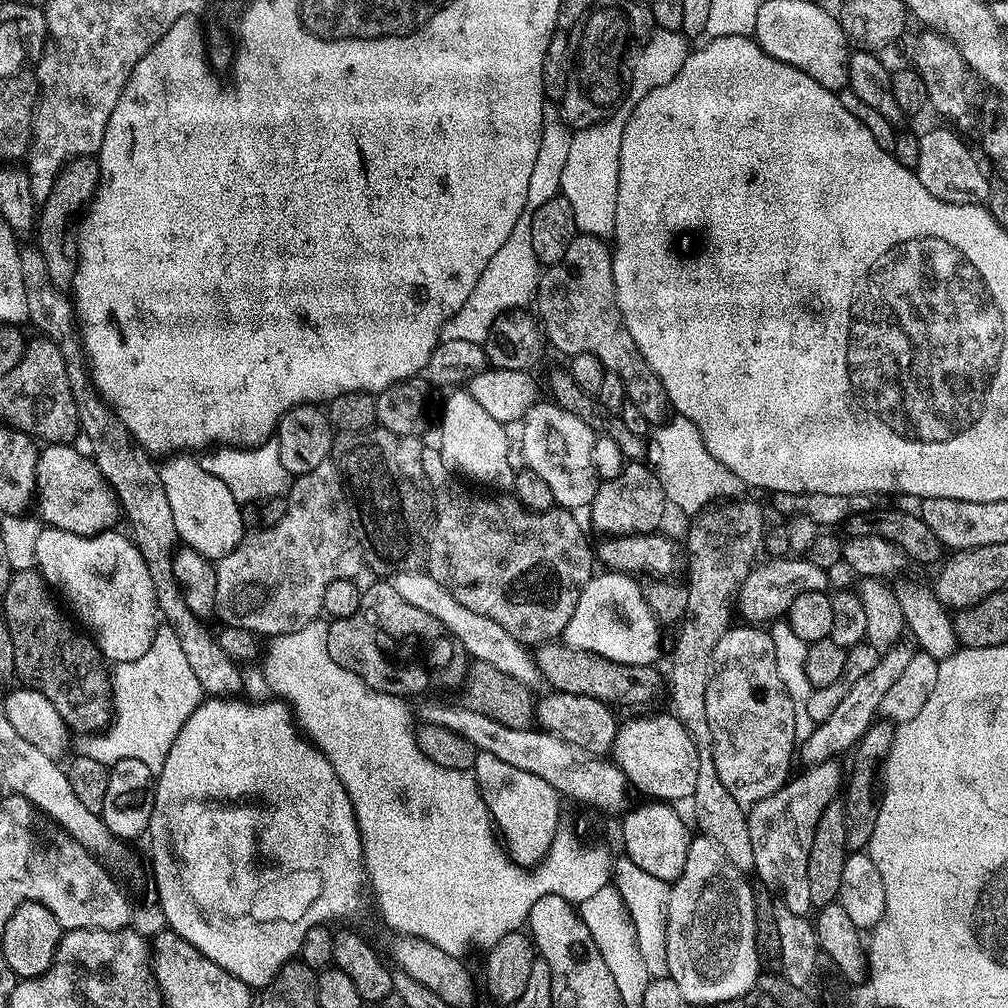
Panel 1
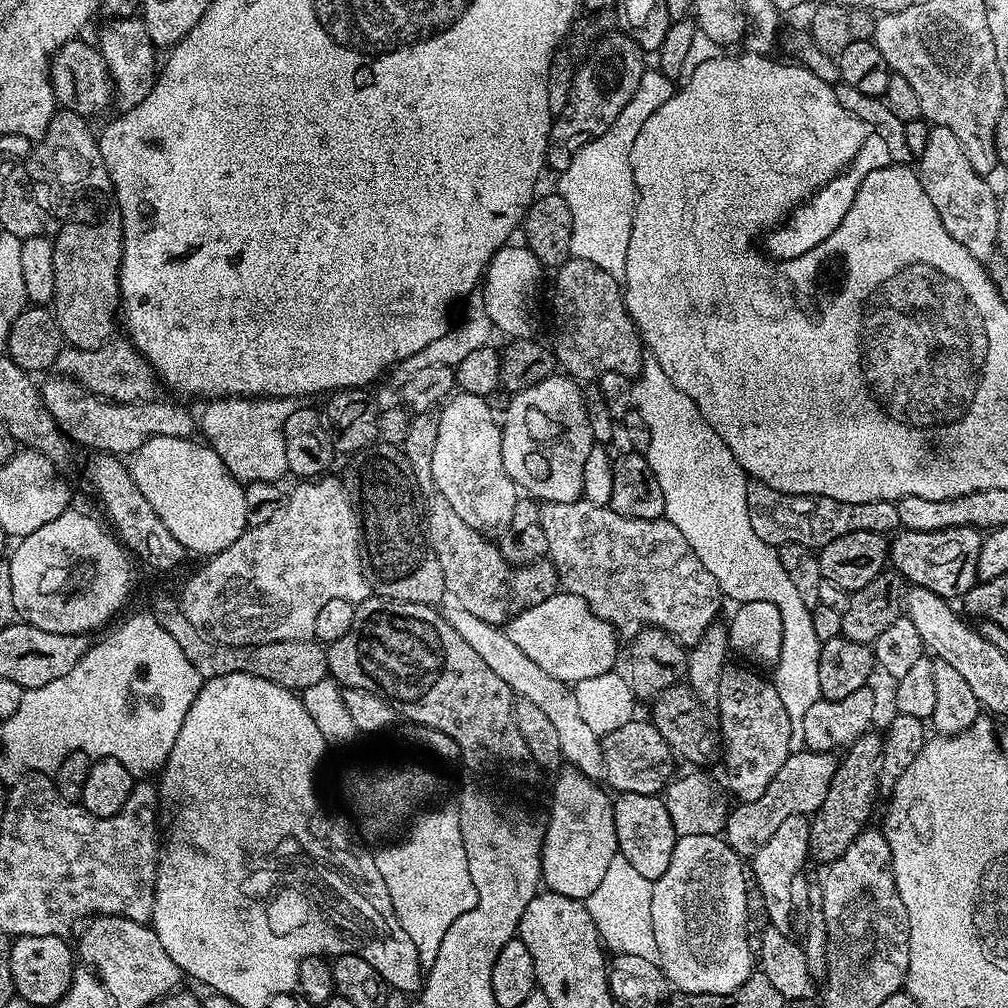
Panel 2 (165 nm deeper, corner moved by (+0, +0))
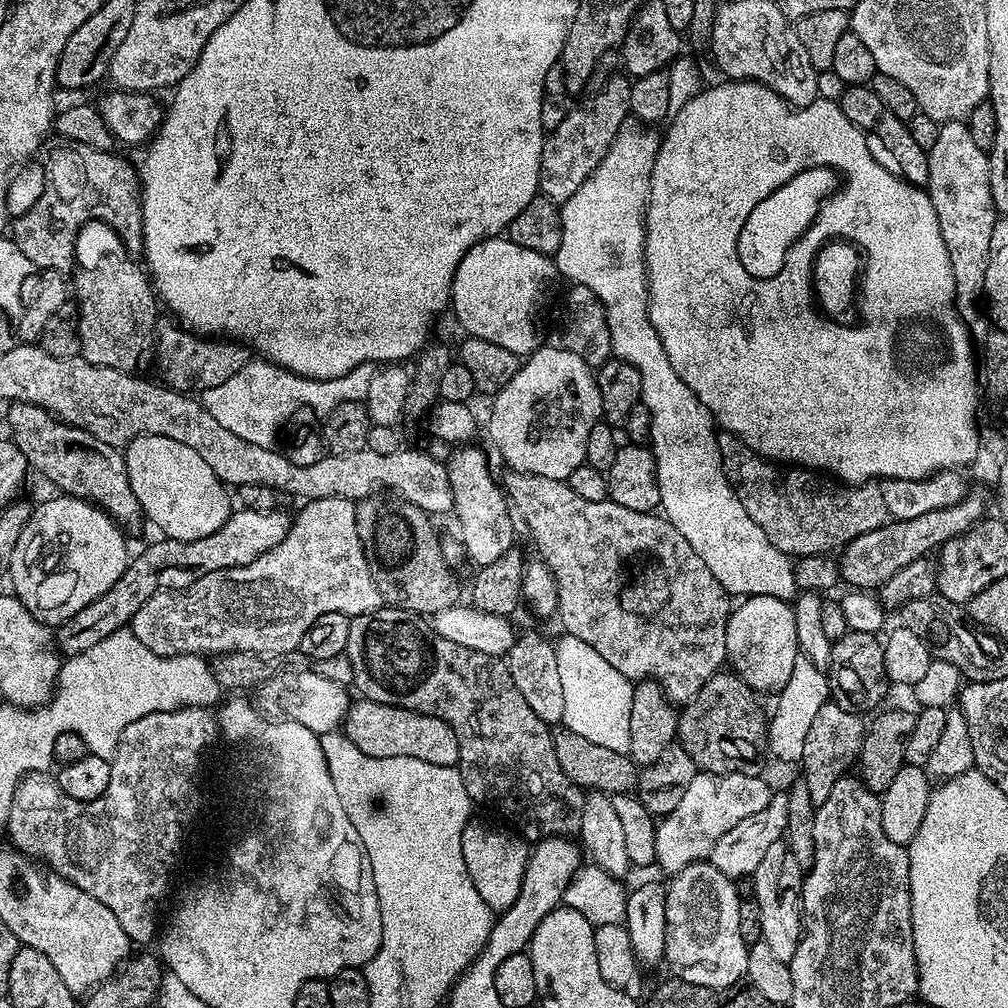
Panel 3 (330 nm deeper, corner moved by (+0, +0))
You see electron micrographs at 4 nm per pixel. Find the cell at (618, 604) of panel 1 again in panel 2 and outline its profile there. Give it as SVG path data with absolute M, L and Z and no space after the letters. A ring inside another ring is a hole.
M559 591L545 602L513 616L506 631L510 640L532 662L564 683L577 684L615 669L619 635L612 624L594 614L580 595Z

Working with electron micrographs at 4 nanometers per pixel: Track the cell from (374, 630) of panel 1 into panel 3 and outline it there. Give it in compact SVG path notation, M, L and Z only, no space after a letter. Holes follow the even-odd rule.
M381 606L365 616L351 617L351 622L346 655L352 667L355 687L360 687L359 695L379 704L442 718L442 722L454 730L460 743L458 767L473 805L485 804L498 815L520 824L519 835L528 842L568 838L579 833L585 793L562 772L549 725L544 724L534 710L530 710L526 698L518 694L518 686L514 686L507 663L501 657L467 649L437 636L427 627L424 629L420 625L423 623L413 613L401 608Z

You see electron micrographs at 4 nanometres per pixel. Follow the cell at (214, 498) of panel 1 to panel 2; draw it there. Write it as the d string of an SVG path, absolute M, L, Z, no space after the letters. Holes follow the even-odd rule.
M155 436L134 454L133 480L166 528L187 551L216 555L238 540L247 529L243 485L235 480L213 449L195 439Z

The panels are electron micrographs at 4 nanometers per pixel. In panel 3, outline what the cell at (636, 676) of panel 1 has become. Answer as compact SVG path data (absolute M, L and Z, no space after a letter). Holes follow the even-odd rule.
M721 670L679 709L678 743L690 754L700 772L711 772L714 776L735 772L754 776L761 771L760 763L768 752L769 721L756 700L759 700L757 693L741 676L731 670Z

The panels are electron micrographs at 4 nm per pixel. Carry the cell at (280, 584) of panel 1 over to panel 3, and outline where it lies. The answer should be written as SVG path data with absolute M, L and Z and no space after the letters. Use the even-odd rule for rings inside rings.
M318 498L317 500L309 500L303 505L304 508L289 523L286 538L282 538L282 542L278 542L278 546L274 546L266 554L262 554L258 558L254 558L254 562L250 562L246 566L234 566L230 570L214 570L214 574L206 574L206 578L198 578L198 582L194 582L185 588L165 588L163 592L155 592L147 602L142 606L142 610L138 610L138 614L134 614L130 625L131 632L139 638L139 640L148 641L151 647L155 648L160 656L169 654L221 654L225 652L255 652L261 654L273 654L272 652L293 652L295 653L300 646L302 634L306 634L306 630L310 630L310 625L314 623L314 618L319 618L321 614L330 614L337 612L338 614L346 614L349 618L353 616L365 616L367 612L374 612L381 607L380 592L376 588L374 578L368 569L366 562L366 554L364 547L360 541L358 534L358 518L356 517L356 504L346 498Z

